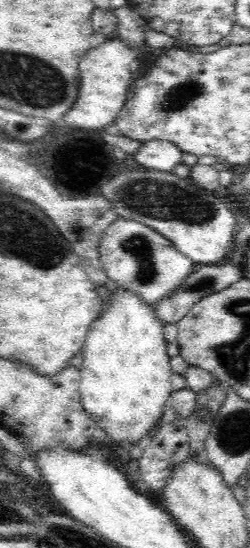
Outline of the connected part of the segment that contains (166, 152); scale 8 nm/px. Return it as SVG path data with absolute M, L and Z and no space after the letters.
M148 140L141 143L133 155L135 161L155 171L170 172L181 164L181 149L168 140Z

